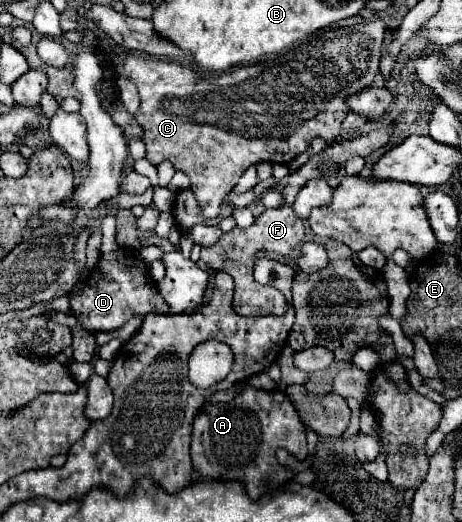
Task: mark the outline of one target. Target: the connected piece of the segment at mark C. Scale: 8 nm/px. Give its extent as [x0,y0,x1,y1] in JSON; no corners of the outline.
[115,19,387,221]

